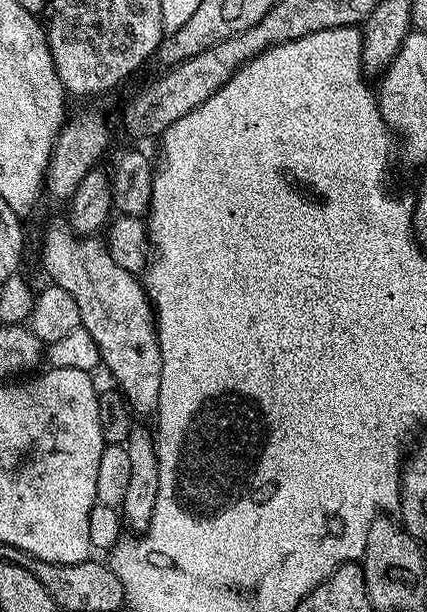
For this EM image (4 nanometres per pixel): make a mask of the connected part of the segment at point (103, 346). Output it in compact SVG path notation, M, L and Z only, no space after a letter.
M67 225L52 226L44 234L44 270L57 286L74 296L80 325L94 336L103 369L112 373L115 385L133 415L155 415L160 381L162 352L156 335L152 303L141 279L114 260L107 245L96 236L81 236Z

